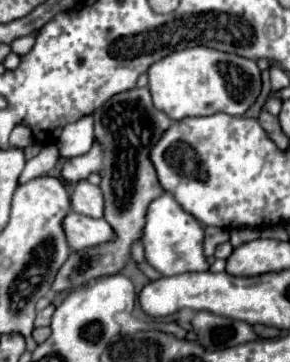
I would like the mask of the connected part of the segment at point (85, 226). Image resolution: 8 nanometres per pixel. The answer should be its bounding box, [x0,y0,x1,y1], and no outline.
[63,211,115,251]

